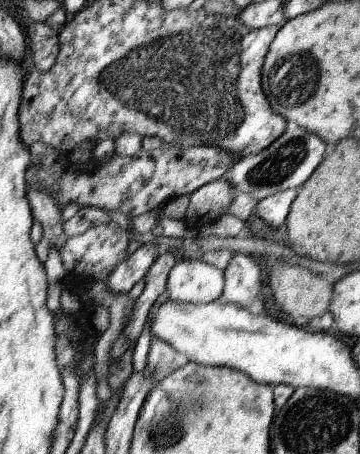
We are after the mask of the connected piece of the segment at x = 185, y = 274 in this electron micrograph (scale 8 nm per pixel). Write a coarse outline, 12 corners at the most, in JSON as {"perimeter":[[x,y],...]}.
{"perimeter":[[179,261],[167,277],[169,299],[207,304],[221,298],[225,273]]}

